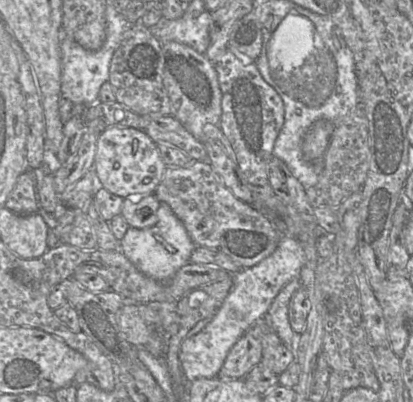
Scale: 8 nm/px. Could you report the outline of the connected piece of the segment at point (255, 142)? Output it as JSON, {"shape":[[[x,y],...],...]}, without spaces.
{"shape":[[[229,49],[216,61],[211,61],[217,73],[222,93],[221,117],[218,126],[229,140],[243,179],[252,186],[268,185],[268,163],[273,157],[275,141],[284,123],[284,105],[277,92],[267,84],[257,70],[254,62],[243,62]]]}

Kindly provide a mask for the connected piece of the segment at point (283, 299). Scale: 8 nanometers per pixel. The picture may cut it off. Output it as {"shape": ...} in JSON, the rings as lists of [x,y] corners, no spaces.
{"shape":[[[300,276],[291,279],[278,293],[270,308],[265,321],[281,339],[281,341],[293,352],[297,352],[299,336],[290,326],[288,318],[288,306],[292,295],[301,287]]]}

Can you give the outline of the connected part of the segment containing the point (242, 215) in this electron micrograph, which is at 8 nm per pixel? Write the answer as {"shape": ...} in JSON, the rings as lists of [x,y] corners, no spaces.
{"shape":[[[193,161],[186,167],[167,167],[154,195],[161,203],[170,206],[196,247],[221,251],[243,268],[253,267],[270,256],[276,250],[282,235],[285,235],[276,229],[267,215],[235,197],[207,161]]]}

